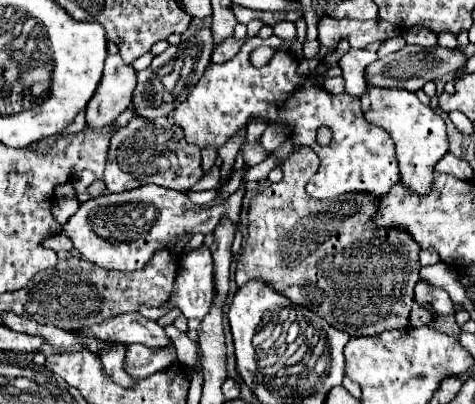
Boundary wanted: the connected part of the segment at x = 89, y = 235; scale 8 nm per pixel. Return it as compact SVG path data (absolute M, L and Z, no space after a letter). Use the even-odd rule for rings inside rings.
M145 184L137 190L121 194L103 194L83 202L79 210L63 226L67 236L73 240L73 246L83 254L85 260L105 268L133 272L143 268L157 250L169 250L177 240L191 234L211 234L219 224L221 216L229 212L229 218L239 224L241 198L245 188L239 188L229 198L225 208L219 206L197 206L185 192L167 190L157 184Z

